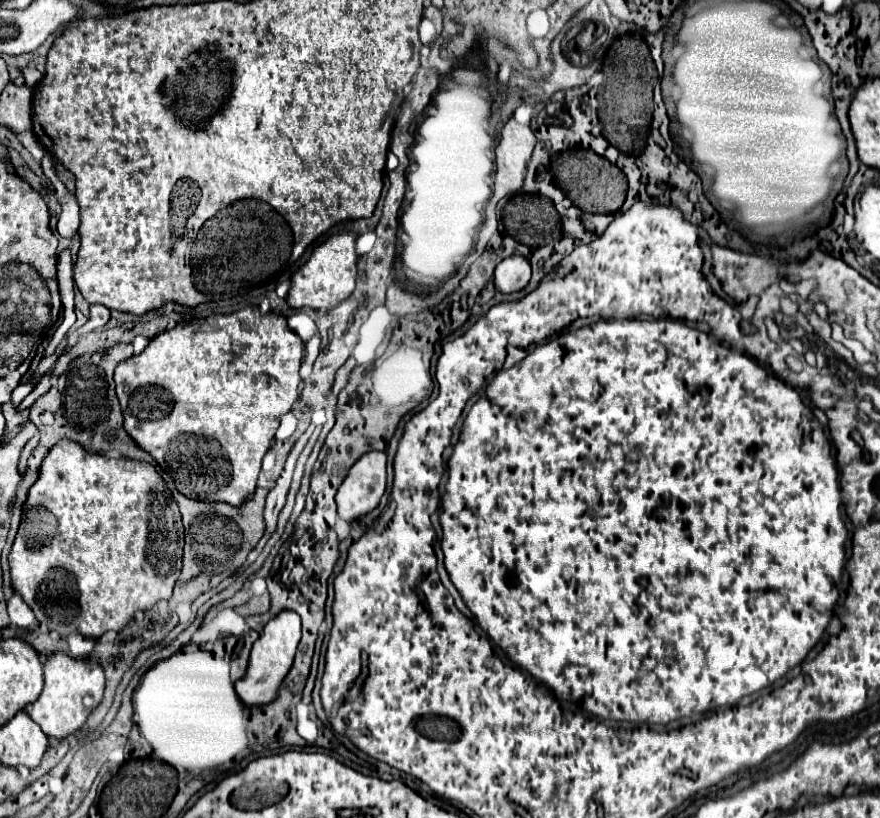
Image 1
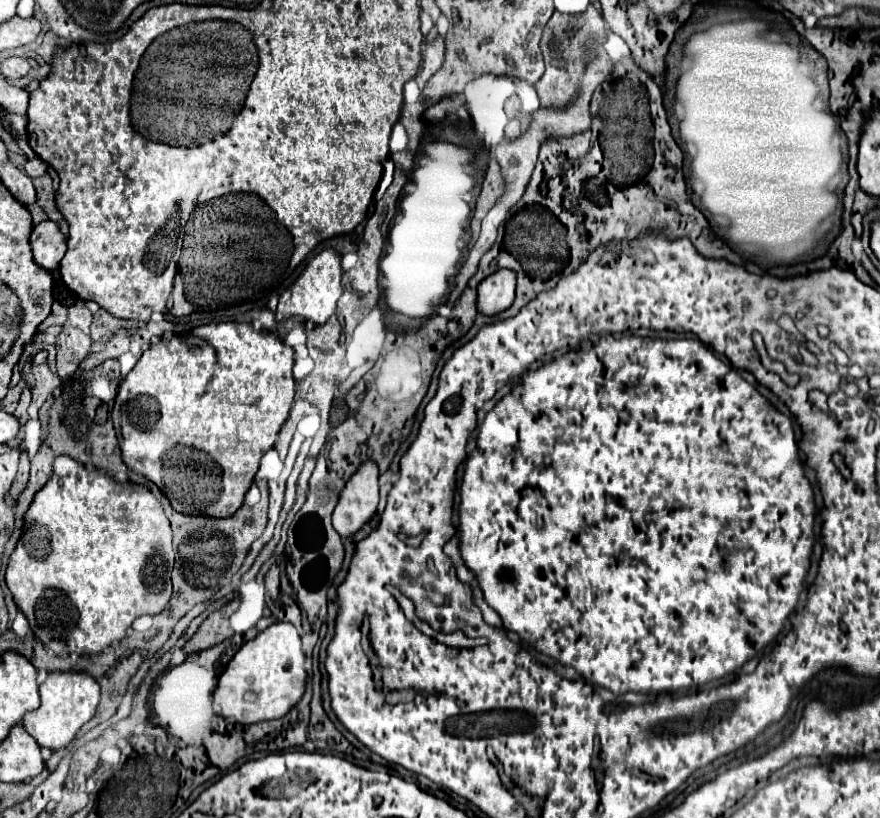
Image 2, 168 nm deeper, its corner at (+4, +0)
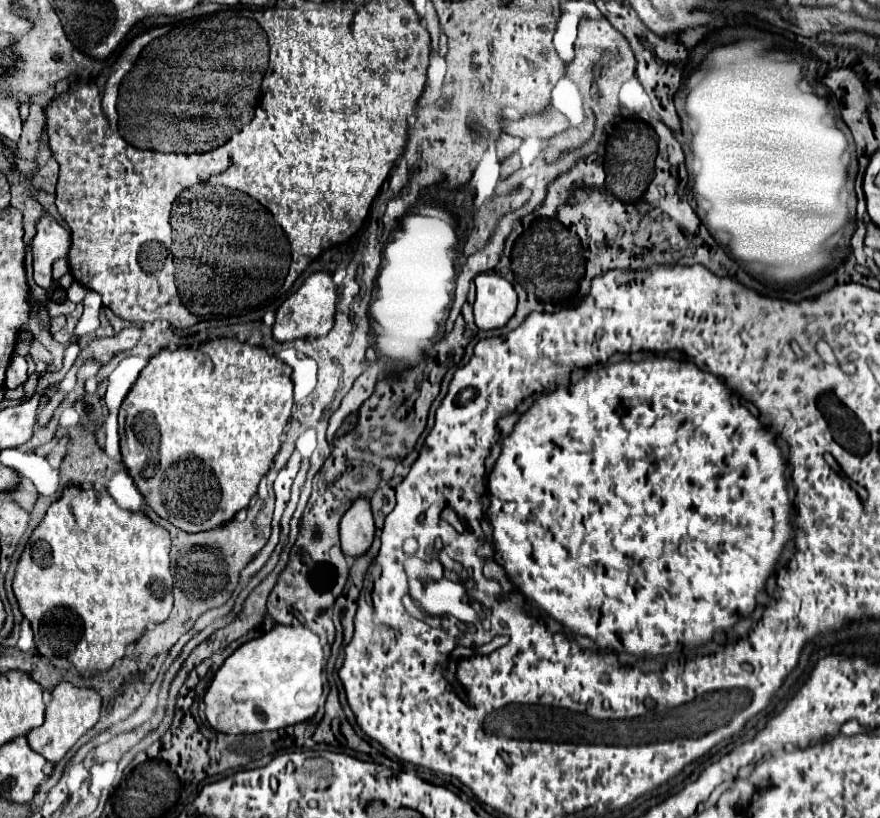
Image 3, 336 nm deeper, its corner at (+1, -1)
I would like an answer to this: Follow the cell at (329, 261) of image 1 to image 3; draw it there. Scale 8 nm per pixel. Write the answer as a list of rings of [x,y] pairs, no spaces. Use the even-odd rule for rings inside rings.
[[[316,271],[312,273],[304,285],[292,293],[276,311],[276,323],[274,323],[274,339],[294,341],[294,339],[306,339],[306,337],[322,337],[332,329],[334,313],[336,313],[336,285],[332,281],[332,275],[328,271]]]

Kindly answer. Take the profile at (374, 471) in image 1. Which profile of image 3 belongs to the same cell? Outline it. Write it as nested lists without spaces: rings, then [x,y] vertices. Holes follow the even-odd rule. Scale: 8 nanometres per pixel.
[[[358,497],[340,521],[342,551],[350,557],[366,553],[368,547],[372,545],[374,531],[376,529],[374,529],[370,501],[366,497]]]

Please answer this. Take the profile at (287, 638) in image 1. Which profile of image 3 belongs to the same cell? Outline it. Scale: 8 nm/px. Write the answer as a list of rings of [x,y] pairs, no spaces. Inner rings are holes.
[[[276,623],[268,633],[240,645],[216,671],[206,695],[206,717],[216,731],[222,733],[258,733],[274,731],[300,721],[310,719],[318,711],[318,701],[322,695],[322,671],[324,671],[324,653],[316,633],[302,625],[280,625]]]

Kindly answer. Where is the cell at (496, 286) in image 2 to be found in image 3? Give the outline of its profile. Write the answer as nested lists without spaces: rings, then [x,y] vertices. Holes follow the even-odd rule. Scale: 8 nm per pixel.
[[[482,273],[474,279],[476,303],[474,317],[478,329],[498,329],[508,323],[516,311],[516,291],[510,281],[500,275]]]

